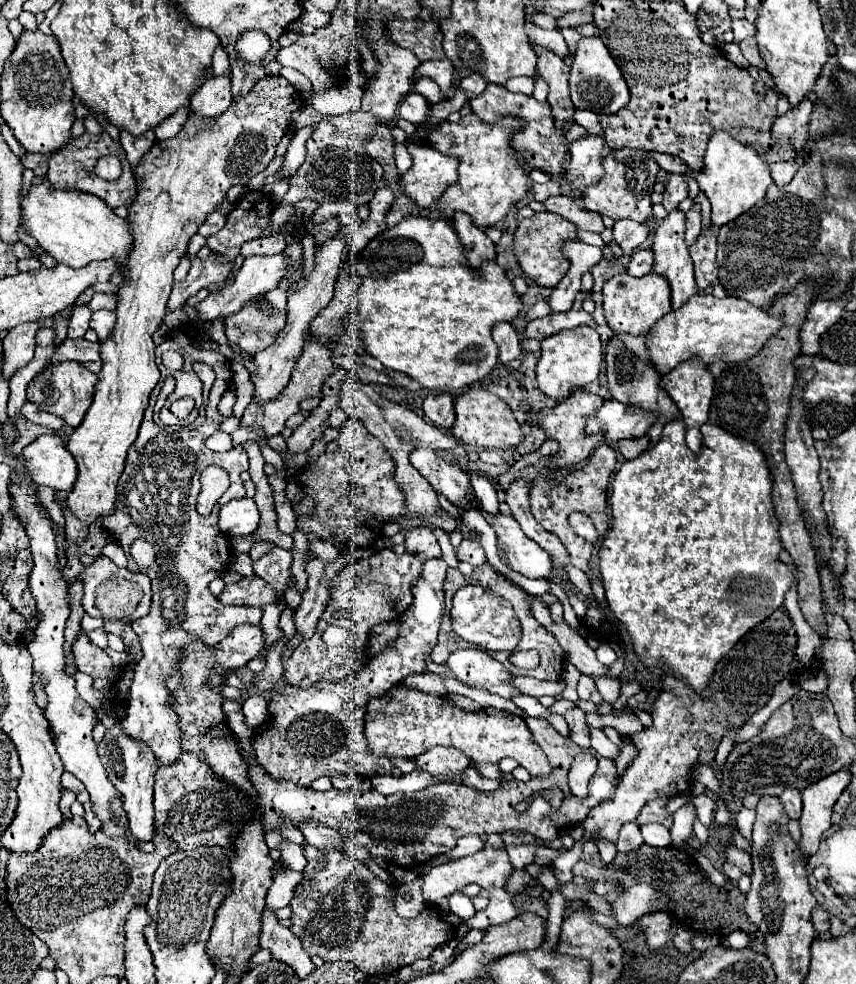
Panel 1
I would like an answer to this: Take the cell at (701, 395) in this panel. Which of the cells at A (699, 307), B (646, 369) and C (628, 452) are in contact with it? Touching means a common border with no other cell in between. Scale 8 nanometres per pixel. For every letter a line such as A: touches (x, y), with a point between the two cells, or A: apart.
A: touches (687, 360)
B: touches (669, 397)
C: apart

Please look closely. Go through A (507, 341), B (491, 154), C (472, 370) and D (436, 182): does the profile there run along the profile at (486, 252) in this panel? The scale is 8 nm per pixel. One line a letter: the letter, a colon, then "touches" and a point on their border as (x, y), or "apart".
A: apart
B: touches (469, 216)
C: touches (465, 248)
D: apart

